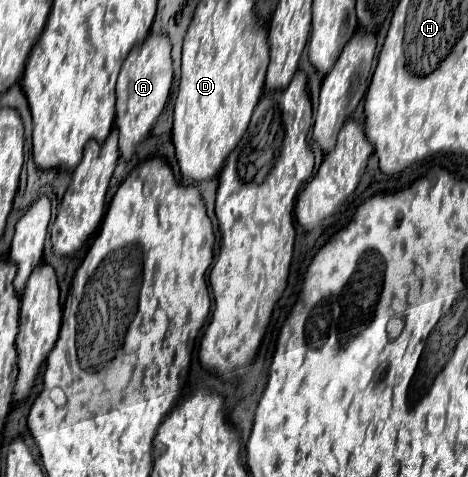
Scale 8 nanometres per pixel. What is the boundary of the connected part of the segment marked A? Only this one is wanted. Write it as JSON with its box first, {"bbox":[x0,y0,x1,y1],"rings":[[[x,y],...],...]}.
{"bbox":[116,32,172,160],"rings":[[[150,32],[146,40],[130,50],[128,58],[122,64],[118,82],[116,82],[116,126],[120,130],[120,156],[130,160],[136,144],[152,130],[160,112],[166,106],[172,84],[172,58],[170,42],[166,34]]]}

